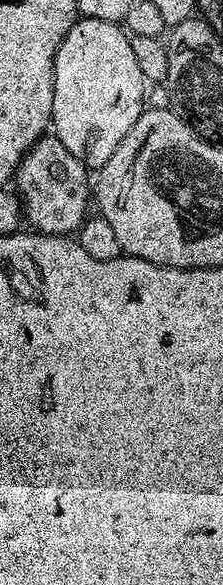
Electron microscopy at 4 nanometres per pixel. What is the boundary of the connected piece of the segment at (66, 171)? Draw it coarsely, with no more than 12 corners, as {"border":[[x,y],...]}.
{"border":[[43,136],[16,193],[40,234],[70,236],[92,202],[88,167]]}

